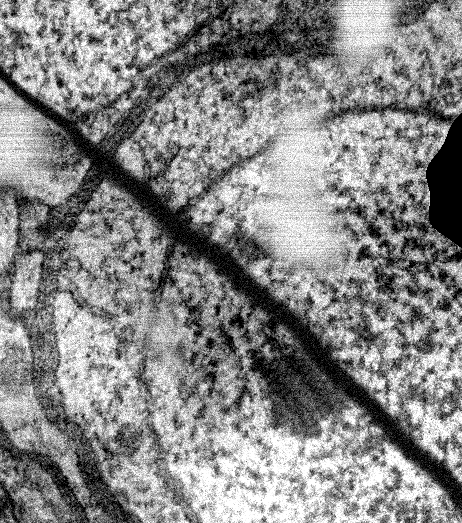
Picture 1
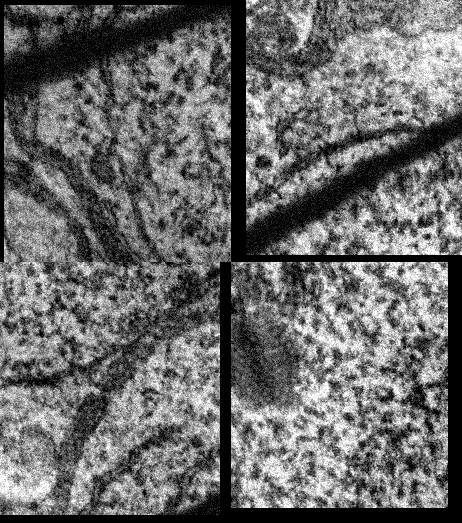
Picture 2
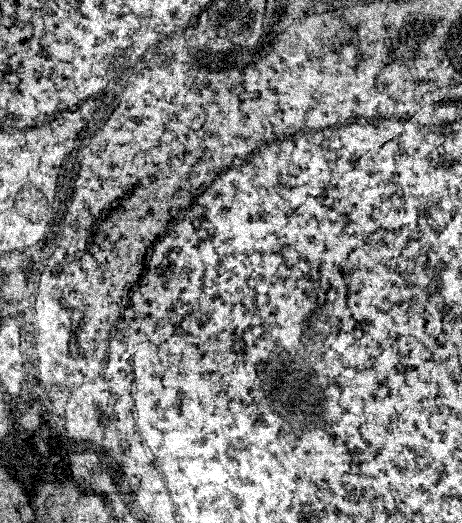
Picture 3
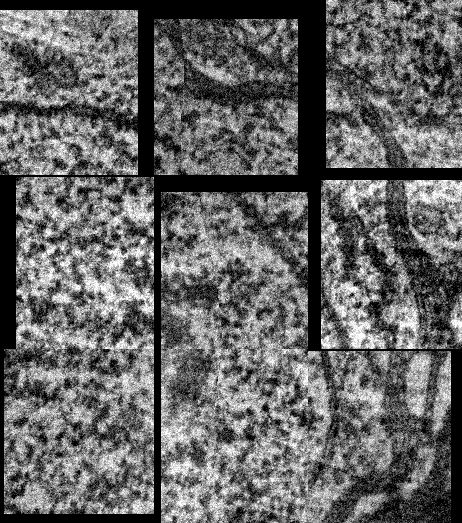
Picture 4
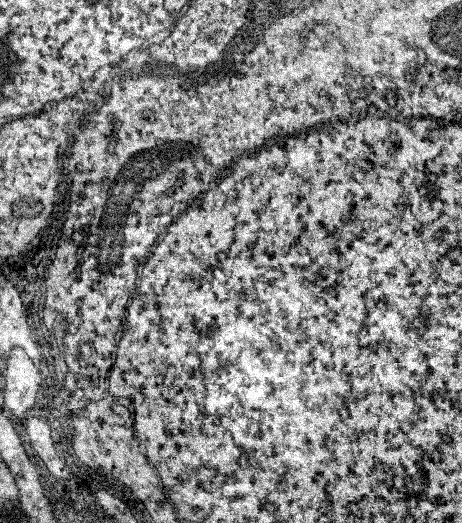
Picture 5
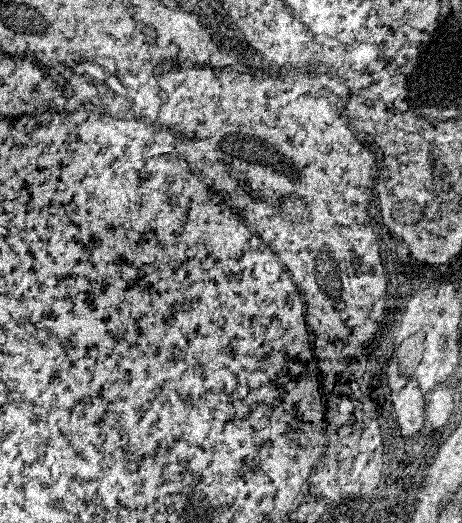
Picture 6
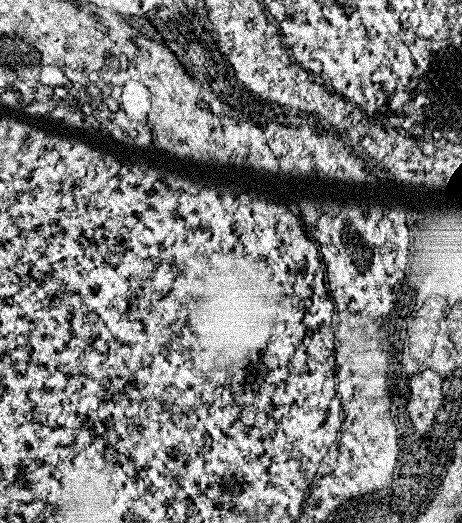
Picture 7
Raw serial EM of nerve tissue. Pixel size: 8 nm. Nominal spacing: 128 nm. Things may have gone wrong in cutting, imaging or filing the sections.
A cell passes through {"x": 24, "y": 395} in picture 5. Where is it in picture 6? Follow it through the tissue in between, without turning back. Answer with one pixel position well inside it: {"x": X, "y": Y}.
{"x": 409, "y": 406}

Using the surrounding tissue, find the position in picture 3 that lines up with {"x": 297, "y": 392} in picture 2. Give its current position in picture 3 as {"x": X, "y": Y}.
{"x": 335, "y": 416}

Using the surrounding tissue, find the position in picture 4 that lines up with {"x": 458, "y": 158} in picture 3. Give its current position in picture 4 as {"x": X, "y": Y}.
{"x": 1, "y": 164}

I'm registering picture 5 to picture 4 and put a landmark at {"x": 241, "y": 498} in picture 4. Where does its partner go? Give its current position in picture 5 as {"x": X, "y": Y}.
{"x": 240, "y": 483}

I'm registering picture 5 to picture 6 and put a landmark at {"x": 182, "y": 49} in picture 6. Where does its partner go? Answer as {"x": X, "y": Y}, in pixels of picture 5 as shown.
{"x": 280, "y": 58}

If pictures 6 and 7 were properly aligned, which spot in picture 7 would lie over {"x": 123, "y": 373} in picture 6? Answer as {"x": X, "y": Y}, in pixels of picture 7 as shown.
{"x": 141, "y": 342}

